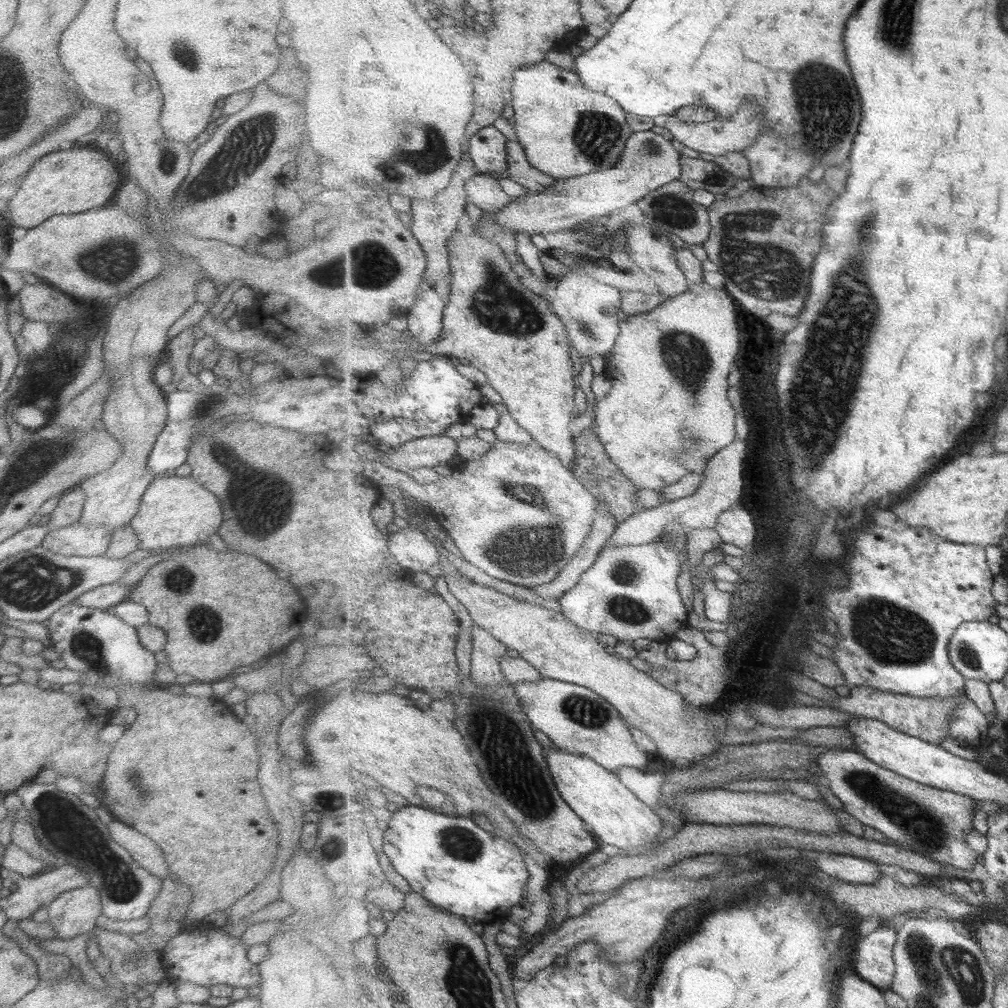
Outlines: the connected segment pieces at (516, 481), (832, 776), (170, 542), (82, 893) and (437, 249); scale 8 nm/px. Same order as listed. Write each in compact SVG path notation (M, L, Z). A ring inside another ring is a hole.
M498 441L493 444L494 448L480 460L467 461L465 468L460 468L460 472L453 472L447 477L440 477L436 484L418 484L413 477L406 478L404 480L404 492L408 490L408 497L413 498L417 504L431 504L433 506L432 515L436 520L448 530L451 538L455 541L460 552L464 555L465 559L480 568L486 574L498 578L500 580L506 580L520 586L534 588L543 584L548 584L558 578L558 575L575 560L576 555L580 552L581 548L587 543L587 538L592 534L597 516L599 515L599 500L595 498L595 494L587 488L586 485L576 476L572 469L569 469L564 462L560 460L555 453L543 448L538 442L530 444L510 444L510 442Z
M823 749L819 764L830 780L831 789L846 805L845 810L864 825L881 831L895 844L949 864L957 870L968 870L968 876L985 856L968 841L967 835L976 828L976 815L981 802L958 792L934 788L920 781L884 768L862 752Z
M170 476L154 478L142 496L142 506L132 517L129 525L140 538L140 549L188 548L190 545L207 543L206 540L217 534L223 523L223 510L219 499L198 484L191 476Z
M90 884L85 887L73 888L60 894L48 906L48 918L57 937L68 940L80 938L97 927L97 920L102 915L102 904L99 890Z
M471 153L463 156L459 169L455 172L451 185L440 194L428 200L416 200L412 204L414 223L412 230L416 238L422 243L429 258L429 267L426 274L429 286L438 286L446 278L452 278L453 272L450 262L450 239L458 232L460 220L466 216L466 206L470 202L467 182L474 178L480 170Z

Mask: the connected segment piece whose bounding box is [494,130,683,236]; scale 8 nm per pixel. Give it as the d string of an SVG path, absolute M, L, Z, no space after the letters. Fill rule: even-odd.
M652 130L635 132L629 140L621 163L610 170L592 172L586 176L556 178L556 184L540 194L515 198L502 210L494 212L501 220L500 226L514 234L548 234L566 228L575 229L583 222L601 216L610 217L621 208L638 203L655 190L679 180L683 175L683 155L672 140L656 134Z

